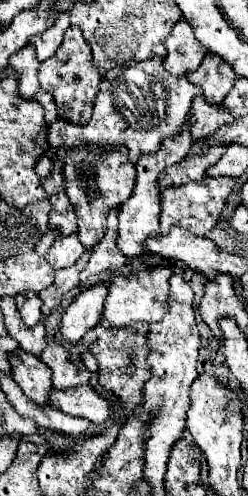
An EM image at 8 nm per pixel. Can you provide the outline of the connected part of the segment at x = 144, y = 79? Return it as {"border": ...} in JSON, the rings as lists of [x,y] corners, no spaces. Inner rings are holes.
{"border":[[[150,58],[150,60],[142,60],[142,62],[126,62],[124,66],[116,66],[112,68],[100,82],[100,92],[94,100],[94,114],[88,120],[86,126],[74,126],[68,124],[66,120],[56,120],[50,128],[48,128],[48,142],[50,144],[58,144],[58,146],[84,146],[90,144],[92,148],[114,148],[116,144],[126,144],[130,150],[130,162],[136,162],[136,158],[140,158],[140,154],[146,154],[148,150],[156,150],[156,146],[160,146],[160,142],[164,142],[164,138],[172,138],[172,134],[176,134],[176,130],[184,124],[184,118],[188,118],[192,100],[202,94],[202,90],[194,84],[188,82],[186,76],[172,76],[166,68],[164,68],[164,60],[162,58]]]}

